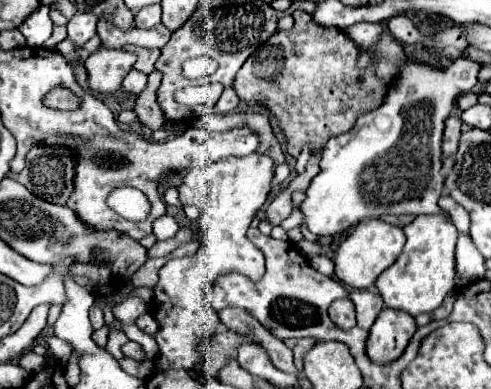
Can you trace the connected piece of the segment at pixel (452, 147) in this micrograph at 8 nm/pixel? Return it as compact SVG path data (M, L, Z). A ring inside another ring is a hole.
M449 116L445 121L445 135L443 135L443 157L451 157L457 153L459 137L461 137L463 121L460 118Z

